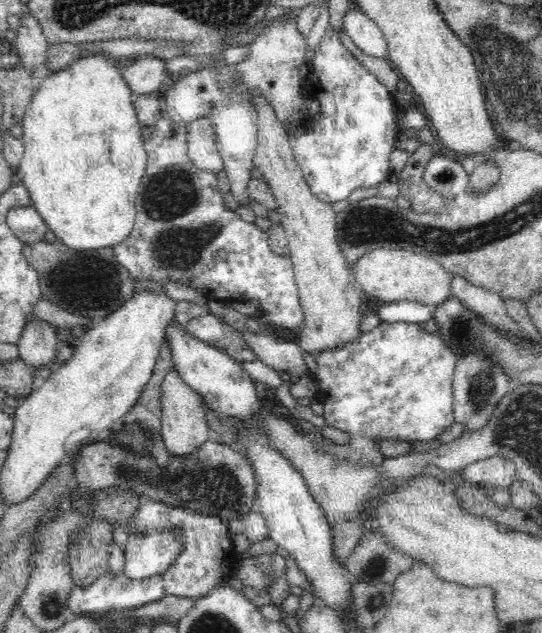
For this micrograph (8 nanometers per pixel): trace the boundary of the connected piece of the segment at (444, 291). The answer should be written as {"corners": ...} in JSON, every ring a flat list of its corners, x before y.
{"corners":[[378,248,358,258,353,271,353,283,363,296,380,301,415,301,422,305,440,305,451,295,454,275,435,259,418,252,398,248]]}

